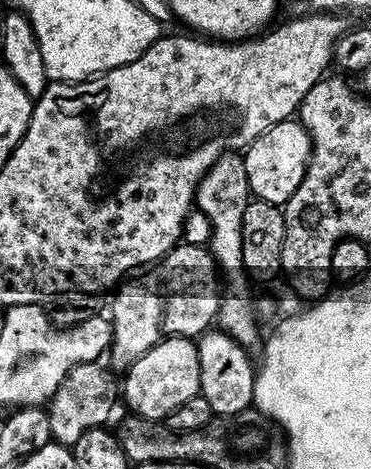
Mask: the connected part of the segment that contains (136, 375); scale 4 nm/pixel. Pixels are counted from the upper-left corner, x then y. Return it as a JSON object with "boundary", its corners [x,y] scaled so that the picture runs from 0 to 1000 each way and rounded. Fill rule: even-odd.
{"boundary":[[[447,716],[420,731],[388,759],[369,763],[337,791],[340,808],[326,808],[323,840],[377,891],[442,896],[496,853],[518,853],[536,840],[539,768],[531,736],[515,723],[488,716]]]}

